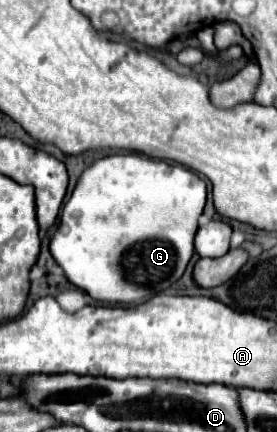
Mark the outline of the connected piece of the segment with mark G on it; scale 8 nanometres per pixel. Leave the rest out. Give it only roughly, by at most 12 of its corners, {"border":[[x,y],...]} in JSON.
{"border":[[113,154],[83,170],[51,238],[91,298],[177,282],[205,182]]}

